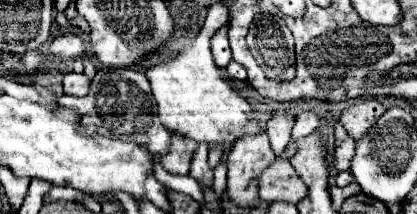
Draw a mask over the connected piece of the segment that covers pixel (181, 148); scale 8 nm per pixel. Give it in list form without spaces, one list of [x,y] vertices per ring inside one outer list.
[[[172,132],[172,144],[170,150],[166,154],[160,156],[160,164],[164,170],[168,170],[170,174],[188,174],[188,164],[190,164],[190,156],[196,148],[196,142],[186,138],[186,136],[178,136],[178,132]]]

